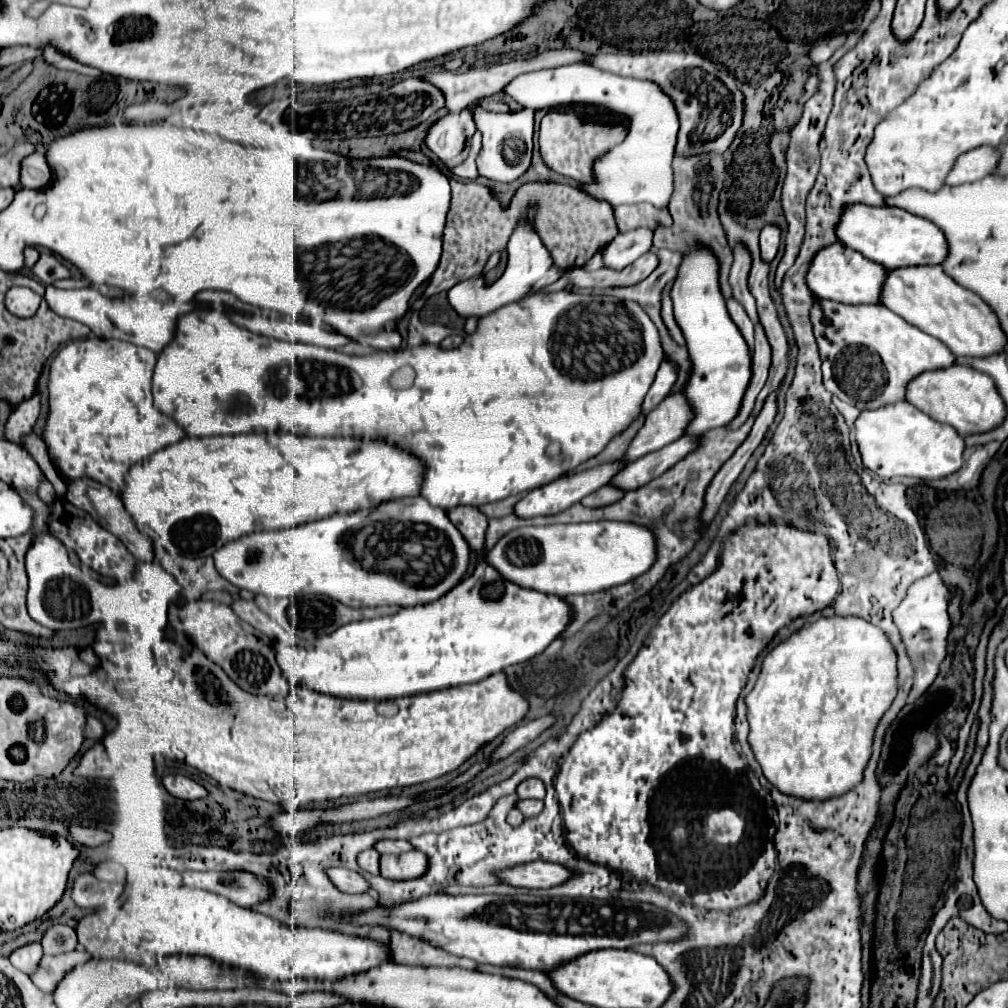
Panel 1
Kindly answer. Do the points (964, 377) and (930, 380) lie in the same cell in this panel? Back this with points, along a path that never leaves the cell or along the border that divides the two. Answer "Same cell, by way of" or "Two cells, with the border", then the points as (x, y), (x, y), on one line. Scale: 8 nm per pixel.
Same cell, by way of (947, 378)

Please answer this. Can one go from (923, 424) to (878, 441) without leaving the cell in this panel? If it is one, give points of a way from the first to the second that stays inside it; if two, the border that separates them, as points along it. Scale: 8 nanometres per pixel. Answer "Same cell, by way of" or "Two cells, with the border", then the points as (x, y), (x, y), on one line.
Same cell, by way of (902, 429)

